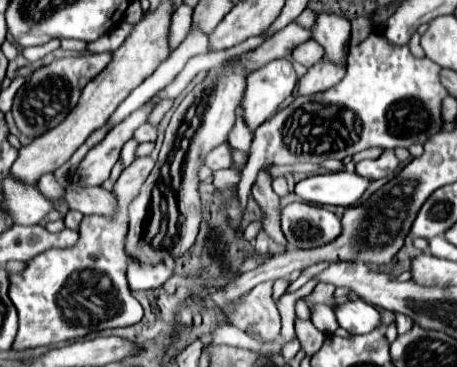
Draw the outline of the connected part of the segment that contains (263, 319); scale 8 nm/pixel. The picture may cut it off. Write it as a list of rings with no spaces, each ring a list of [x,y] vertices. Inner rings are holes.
[[[265,281],[253,287],[241,299],[241,303],[235,307],[233,313],[225,313],[227,319],[241,331],[253,331],[265,341],[277,339],[281,331],[281,323],[279,323],[281,319],[275,301],[271,299],[271,287],[273,281]]]

